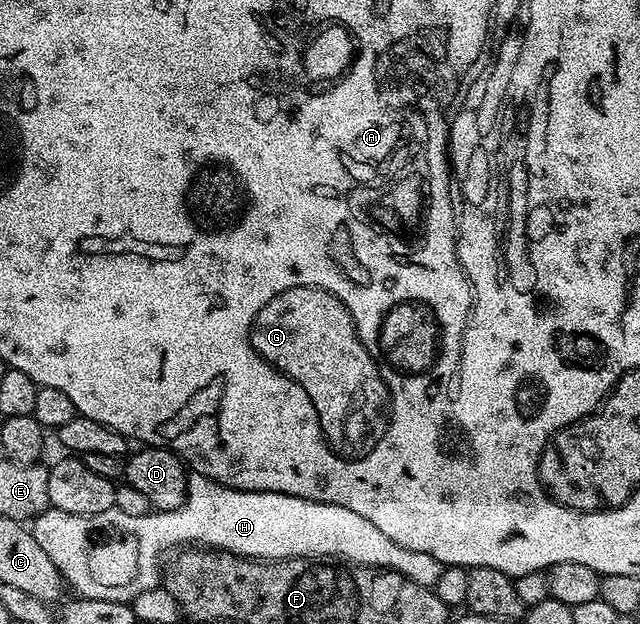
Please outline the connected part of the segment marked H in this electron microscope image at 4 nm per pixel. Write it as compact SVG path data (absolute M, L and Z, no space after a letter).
M199 474L189 475L188 493L182 502L182 506L178 506L169 512L157 512L153 510L145 514L142 518L134 518L130 514L122 514L122 510L114 507L106 510L102 514L83 516L82 514L66 514L66 510L58 510L50 506L44 513L31 521L30 531L34 539L38 542L38 546L42 546L42 550L46 550L46 554L50 554L50 562L54 562L54 566L58 566L60 575L64 577L67 587L69 589L73 588L73 593L76 596L106 598L110 602L131 602L135 600L138 594L157 587L162 580L162 564L160 568L160 559L164 555L167 557L169 553L179 549L181 546L207 546L217 550L233 552L236 556L246 556L249 560L289 560L295 556L298 558L335 558L337 561L347 562L348 564L364 564L367 568L389 568L391 572L402 574L406 578L410 578L414 583L425 586L434 586L438 582L442 567L437 560L430 558L430 554L422 554L418 550L406 550L406 546L398 546L398 542L390 542L390 538L386 538L386 534L382 534L382 530L378 530L378 526L373 526L368 519L362 518L362 514L354 514L354 510L346 510L346 506L323 504L317 500L303 500L297 496L287 496L281 492L243 492L237 488L228 488L224 484L214 482L210 478Z

